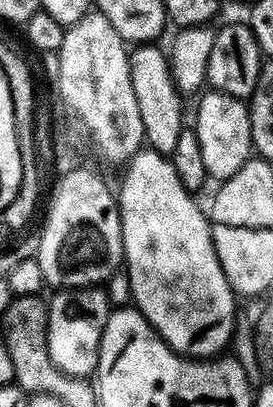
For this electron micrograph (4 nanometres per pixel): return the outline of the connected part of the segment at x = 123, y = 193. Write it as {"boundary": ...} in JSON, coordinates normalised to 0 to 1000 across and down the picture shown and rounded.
{"boundary":[[[520,364],[473,391],[454,418],[443,469],[432,464],[421,484],[443,514],[458,612],[451,654],[476,683],[484,749],[516,764],[575,823],[648,870],[725,885],[806,872],[853,830],[875,784],[864,769],[872,735],[795,636],[780,607],[780,555],[755,518],[744,506],[736,516],[733,501],[707,489],[718,484],[678,459],[670,442],[656,442],[656,423],[641,423],[630,396],[608,381]]]}

